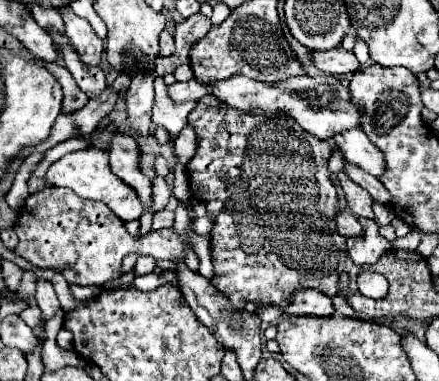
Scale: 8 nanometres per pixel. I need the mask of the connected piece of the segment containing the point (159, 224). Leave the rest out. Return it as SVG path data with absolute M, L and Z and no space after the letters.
M163 209L163 211L157 211L153 215L153 231L157 229L165 229L165 227L173 227L173 219L175 219L175 213L169 211L169 209Z

